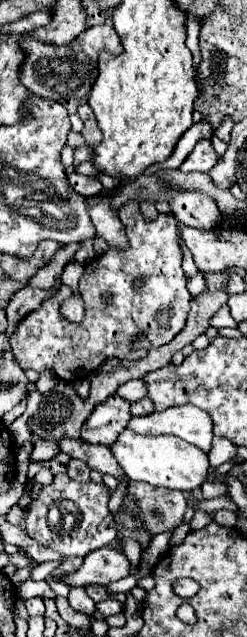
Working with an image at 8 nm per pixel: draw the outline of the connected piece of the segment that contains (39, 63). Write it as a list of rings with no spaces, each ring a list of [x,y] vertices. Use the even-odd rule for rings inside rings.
[[[98,25],[90,27],[84,33],[80,33],[72,43],[68,45],[52,45],[34,37],[26,37],[22,45],[28,51],[26,63],[22,65],[20,79],[22,83],[32,89],[34,95],[46,97],[60,101],[70,113],[76,113],[76,109],[88,101],[88,93],[96,81],[96,65],[98,65],[98,55],[102,49],[108,49],[112,53],[122,53],[120,37],[114,27],[110,25]]]

